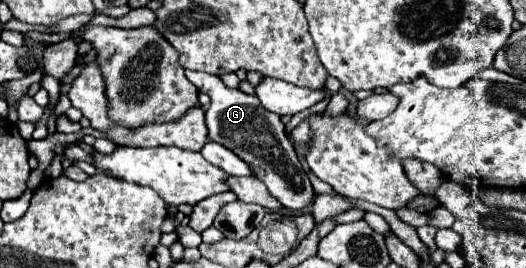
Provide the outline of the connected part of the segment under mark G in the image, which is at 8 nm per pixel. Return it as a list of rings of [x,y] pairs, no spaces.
[[[185,70],[185,76],[189,82],[197,86],[199,92],[205,92],[211,98],[211,104],[205,114],[209,138],[213,142],[223,144],[239,158],[243,158],[251,166],[253,176],[265,182],[269,192],[283,206],[293,210],[305,208],[313,198],[313,186],[297,158],[293,142],[285,132],[285,124],[281,122],[281,116],[265,110],[259,98],[245,94],[239,88],[227,88],[219,76],[207,72],[195,72],[195,70]]]

